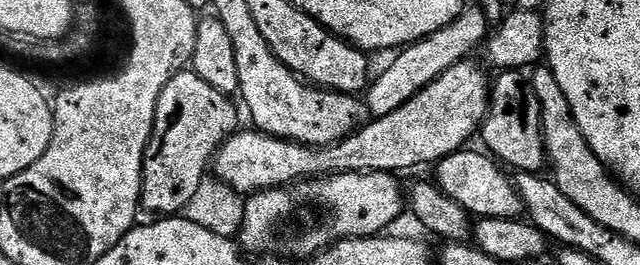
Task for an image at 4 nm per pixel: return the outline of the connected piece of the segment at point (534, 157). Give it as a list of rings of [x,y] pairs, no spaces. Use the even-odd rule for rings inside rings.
[[[525,70],[503,71],[497,77],[499,79],[493,80],[490,89],[490,105],[486,109],[486,120],[480,128],[480,140],[482,139],[483,143],[481,146],[511,172],[541,172],[541,167],[547,166],[548,156],[542,132],[540,101],[536,101],[536,89],[532,89],[530,75]]]

